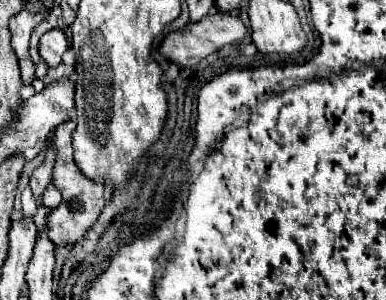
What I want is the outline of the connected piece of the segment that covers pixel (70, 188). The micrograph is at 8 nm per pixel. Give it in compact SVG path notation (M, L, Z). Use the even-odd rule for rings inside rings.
M59 126L55 132L55 166L53 166L53 186L63 194L63 202L49 214L49 240L55 246L73 246L77 240L81 240L87 230L93 228L93 224L99 220L99 214L103 212L103 184L91 182L77 170L73 162L73 148L71 148L71 130Z

